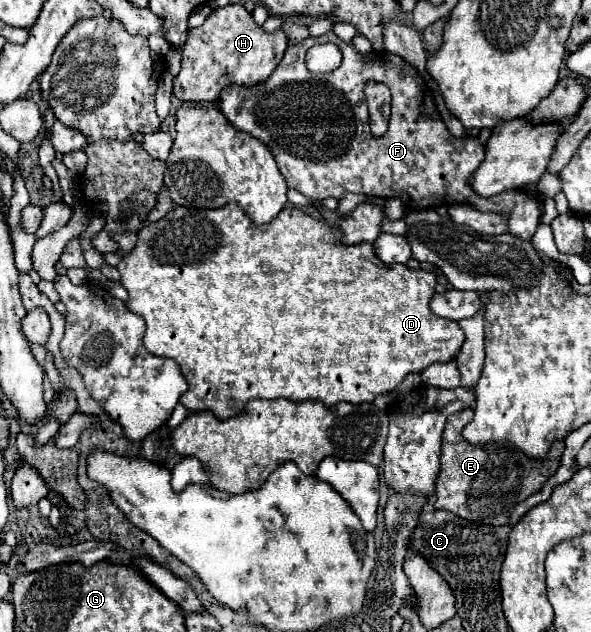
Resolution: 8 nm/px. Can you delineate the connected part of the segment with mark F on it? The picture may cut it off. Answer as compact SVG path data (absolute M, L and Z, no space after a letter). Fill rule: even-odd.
M327 32L323 36L311 36L299 44L293 44L287 48L285 58L275 68L275 72L257 86L245 88L245 86L233 86L225 88L219 96L219 110L223 116L237 128L243 130L255 138L259 138L273 154L285 182L289 188L299 190L311 200L325 200L325 198L337 198L341 200L347 192L359 192L365 196L377 196L377 198L399 198L405 208L411 210L425 210L425 208L439 208L455 202L469 202L475 208L483 212L501 212L509 214L509 232L521 240L531 240L539 226L541 216L541 202L537 196L523 192L523 190L507 190L503 194L497 194L493 198L481 198L477 196L469 186L469 176L479 168L479 164L485 158L485 146L477 138L455 138L447 126L443 124L439 110L433 102L433 94L427 88L423 76L405 60L391 52L369 52L367 56L355 52L355 46L351 42L343 42L333 32ZM333 42L343 52L343 64L331 72L331 74L311 74L305 66L305 52L313 44ZM369 80L383 82L389 86L393 94L393 108L391 108L391 120L389 130L381 138L373 138L369 130L369 114L367 114L367 102L363 88Z

